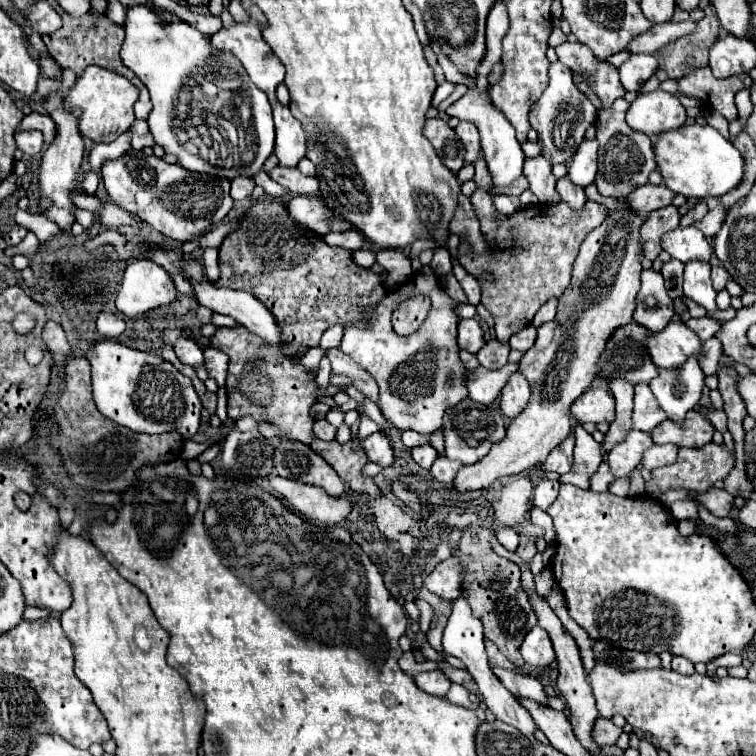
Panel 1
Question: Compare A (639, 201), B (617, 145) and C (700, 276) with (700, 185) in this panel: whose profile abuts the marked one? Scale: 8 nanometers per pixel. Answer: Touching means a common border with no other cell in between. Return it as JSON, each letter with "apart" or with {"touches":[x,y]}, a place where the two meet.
{"A":{"touches":[669,188]},"B":{"touches":[654,154]},"C":"apart"}

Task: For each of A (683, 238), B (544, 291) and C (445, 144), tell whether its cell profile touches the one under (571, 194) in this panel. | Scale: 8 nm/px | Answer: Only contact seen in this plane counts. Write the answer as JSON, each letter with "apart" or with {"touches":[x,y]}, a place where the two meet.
{"A":"apart","B":{"touches":[577,209]},"C":"apart"}

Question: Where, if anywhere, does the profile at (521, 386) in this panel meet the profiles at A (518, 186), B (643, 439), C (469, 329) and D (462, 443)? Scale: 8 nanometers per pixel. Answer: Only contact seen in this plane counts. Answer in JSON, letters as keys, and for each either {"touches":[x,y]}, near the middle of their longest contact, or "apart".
{"A":"apart","B":"apart","C":"apart","D":{"touches":[502,413]}}

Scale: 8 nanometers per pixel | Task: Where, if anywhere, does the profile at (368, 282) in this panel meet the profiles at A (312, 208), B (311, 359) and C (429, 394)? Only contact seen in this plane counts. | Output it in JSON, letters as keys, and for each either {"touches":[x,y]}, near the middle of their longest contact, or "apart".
{"A":{"touches":[301,225]},"B":{"touches":[314,347]},"C":{"touches":[343,331]}}

